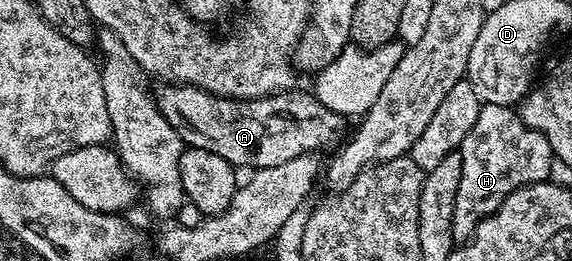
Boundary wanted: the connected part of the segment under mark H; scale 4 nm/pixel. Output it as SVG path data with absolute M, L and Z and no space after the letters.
M482 104L460 151L460 190L456 190L456 210L452 210L452 234L458 242L469 238L481 220L491 216L508 194L526 184L549 181L550 167L556 164L548 138L527 126L508 105Z

